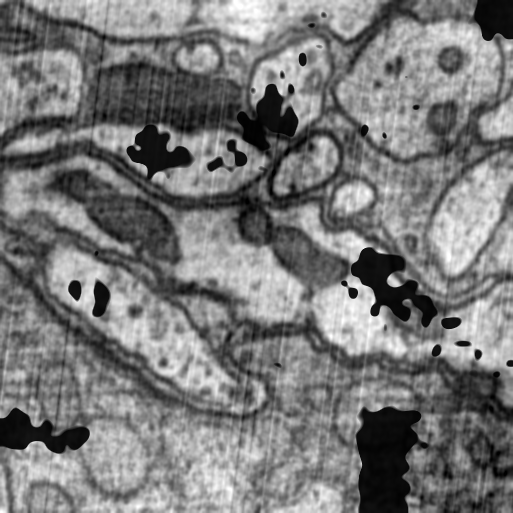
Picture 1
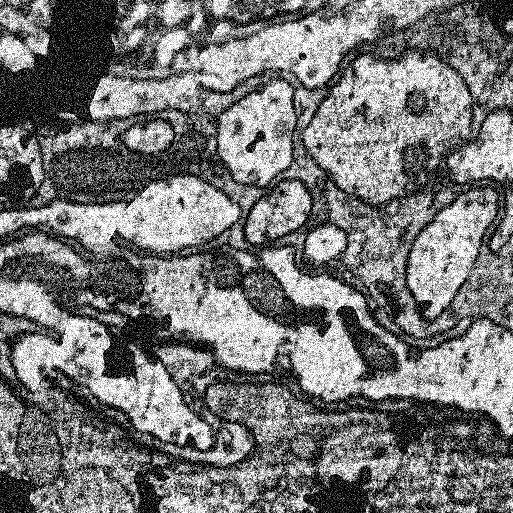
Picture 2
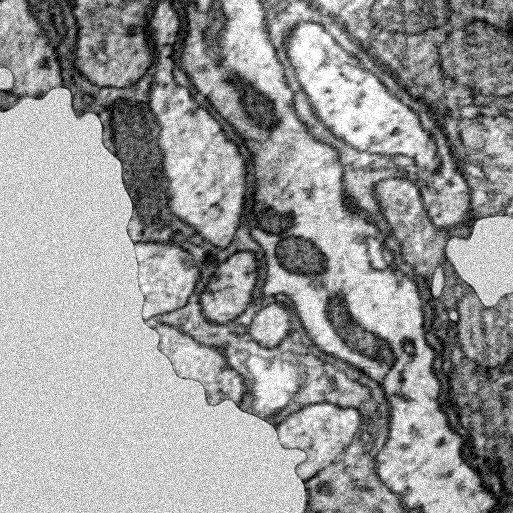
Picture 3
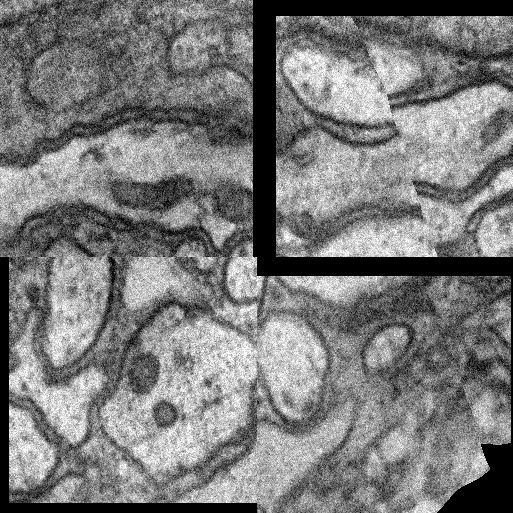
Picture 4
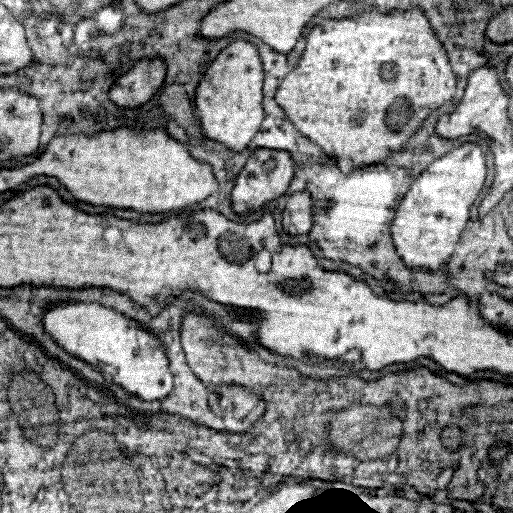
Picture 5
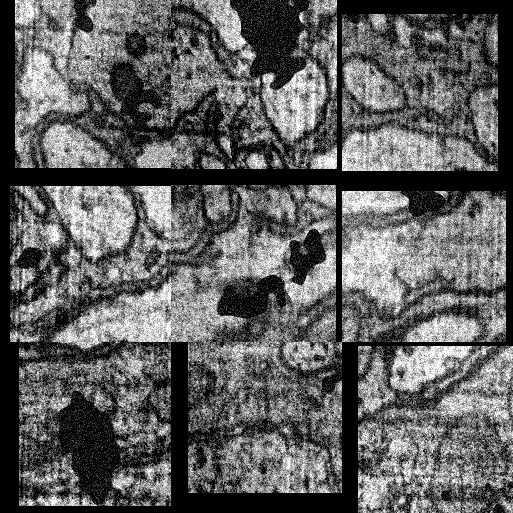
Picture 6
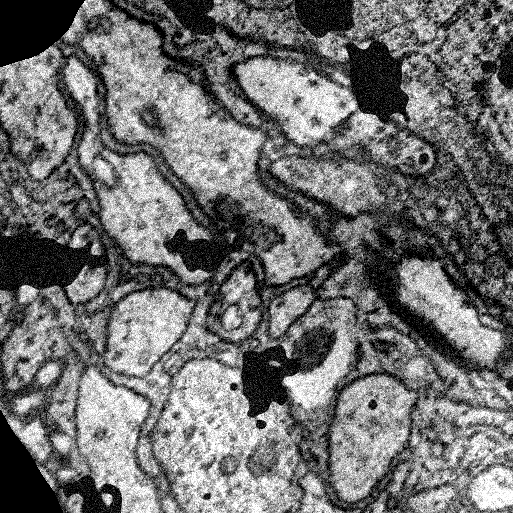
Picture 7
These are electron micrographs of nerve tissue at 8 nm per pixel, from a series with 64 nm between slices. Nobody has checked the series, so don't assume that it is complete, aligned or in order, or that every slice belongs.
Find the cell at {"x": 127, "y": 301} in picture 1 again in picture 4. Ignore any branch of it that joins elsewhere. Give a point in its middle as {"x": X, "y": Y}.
{"x": 338, "y": 88}

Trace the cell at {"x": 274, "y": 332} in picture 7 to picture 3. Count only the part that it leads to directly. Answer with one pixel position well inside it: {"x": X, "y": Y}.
{"x": 270, "y": 327}

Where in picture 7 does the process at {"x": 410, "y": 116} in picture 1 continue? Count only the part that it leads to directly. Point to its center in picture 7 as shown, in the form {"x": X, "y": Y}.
{"x": 227, "y": 443}

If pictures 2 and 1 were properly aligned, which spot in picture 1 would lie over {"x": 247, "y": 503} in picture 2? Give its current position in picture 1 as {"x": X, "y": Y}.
{"x": 264, "y": 454}

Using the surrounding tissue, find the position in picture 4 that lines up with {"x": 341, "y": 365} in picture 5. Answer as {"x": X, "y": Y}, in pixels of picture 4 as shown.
{"x": 104, "y": 129}

